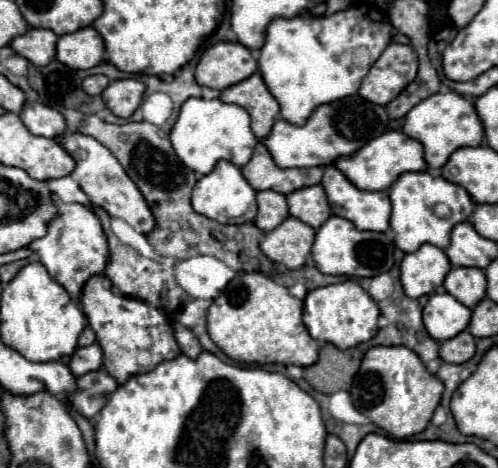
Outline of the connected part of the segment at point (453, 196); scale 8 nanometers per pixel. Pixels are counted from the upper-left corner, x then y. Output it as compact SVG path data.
M406 172L388 190L392 200L390 228L394 230L394 242L402 252L414 252L422 244L434 244L446 248L450 244L450 232L458 222L466 222L474 212L474 202L470 194L442 176L432 176L430 172Z

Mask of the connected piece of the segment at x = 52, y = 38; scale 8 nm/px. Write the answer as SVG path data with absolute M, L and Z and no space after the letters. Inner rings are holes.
M32 28L26 34L14 38L10 46L16 54L30 60L34 66L46 66L56 56L58 36L52 30Z

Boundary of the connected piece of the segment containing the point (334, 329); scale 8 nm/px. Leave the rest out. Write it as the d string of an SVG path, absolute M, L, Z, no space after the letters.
M352 280L316 288L304 298L304 324L314 340L330 342L340 350L354 348L360 342L368 342L378 332L378 304L368 296L368 292Z

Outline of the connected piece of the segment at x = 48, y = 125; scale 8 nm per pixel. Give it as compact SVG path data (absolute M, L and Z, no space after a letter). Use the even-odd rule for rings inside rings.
M24 102L18 116L32 134L46 136L46 138L58 138L66 132L66 122L62 114L40 102Z

